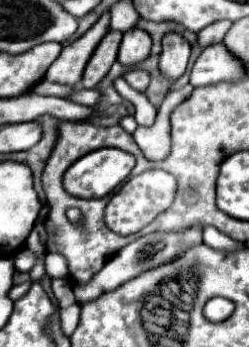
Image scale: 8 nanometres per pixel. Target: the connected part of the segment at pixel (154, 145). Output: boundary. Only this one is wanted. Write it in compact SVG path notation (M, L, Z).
M190 85L178 91L170 91L158 109L158 121L152 127L138 127L134 131L134 141L144 151L150 161L160 161L170 151L170 115L178 103L188 99L192 93Z

